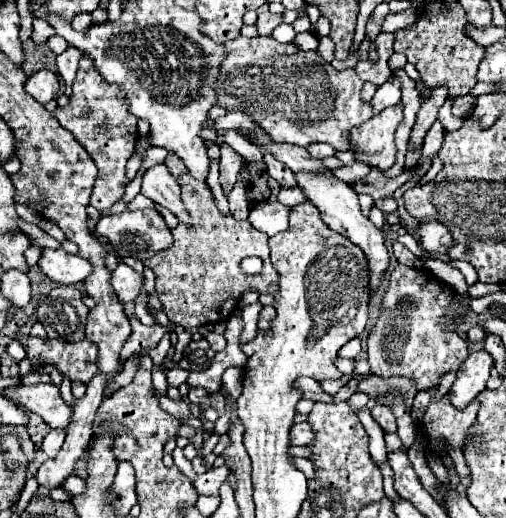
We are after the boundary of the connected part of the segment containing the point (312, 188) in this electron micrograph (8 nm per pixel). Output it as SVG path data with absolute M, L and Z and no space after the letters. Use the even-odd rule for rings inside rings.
M296 174L296 180L298 180L300 188L304 188L306 196L310 198L310 202L316 204L316 208L320 210L322 220L332 230L336 230L342 236L350 238L354 244L358 244L364 250L364 254L368 258L368 264L370 264L370 288L376 290L378 288L378 282L380 282L380 278L384 274L384 270L388 268L390 256L388 256L388 250L384 246L382 232L362 214L360 204L358 204L358 196L352 190L352 186L346 184L346 182L340 182L332 174Z

